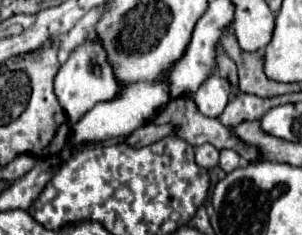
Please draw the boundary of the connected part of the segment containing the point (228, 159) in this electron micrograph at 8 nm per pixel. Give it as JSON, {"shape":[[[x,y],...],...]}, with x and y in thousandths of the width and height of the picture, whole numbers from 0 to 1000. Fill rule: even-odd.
{"shape":[[[735,634],[728,643],[725,711],[742,719],[748,736],[775,728],[795,702],[795,660],[768,651],[768,634]]]}

